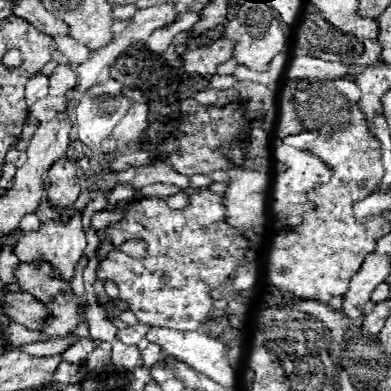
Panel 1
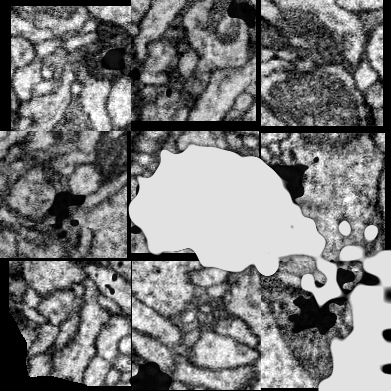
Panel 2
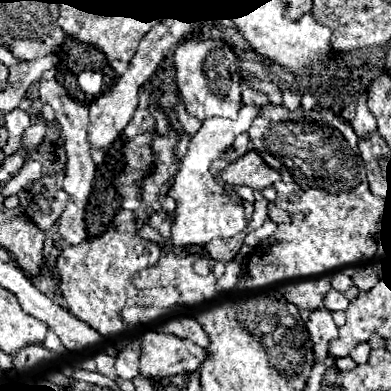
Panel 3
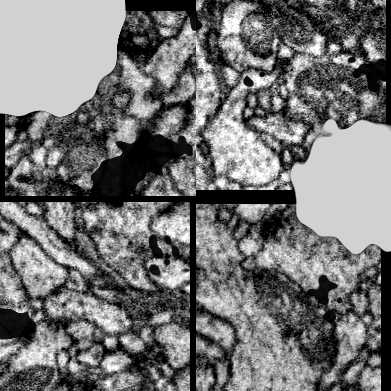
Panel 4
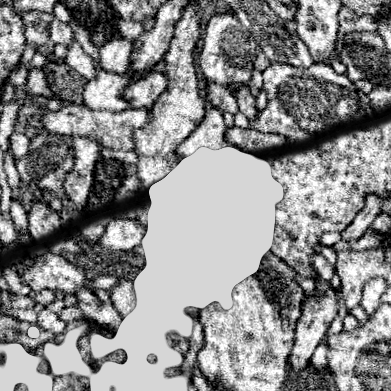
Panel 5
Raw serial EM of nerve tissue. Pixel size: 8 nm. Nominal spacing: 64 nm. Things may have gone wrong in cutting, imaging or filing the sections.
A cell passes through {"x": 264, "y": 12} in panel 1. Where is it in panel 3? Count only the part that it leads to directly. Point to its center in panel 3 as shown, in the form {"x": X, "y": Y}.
{"x": 206, "y": 76}

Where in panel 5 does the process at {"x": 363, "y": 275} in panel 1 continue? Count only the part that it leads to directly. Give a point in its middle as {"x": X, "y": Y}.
{"x": 317, "y": 315}

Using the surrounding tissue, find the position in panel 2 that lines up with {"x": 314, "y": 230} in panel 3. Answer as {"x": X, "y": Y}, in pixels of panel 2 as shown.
{"x": 319, "y": 193}

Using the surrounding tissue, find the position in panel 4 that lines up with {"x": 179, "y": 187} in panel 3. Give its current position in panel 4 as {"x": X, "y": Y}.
{"x": 214, "y": 132}

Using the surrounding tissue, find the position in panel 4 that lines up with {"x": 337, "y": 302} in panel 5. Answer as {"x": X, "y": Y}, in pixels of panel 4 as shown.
{"x": 364, "y": 339}

